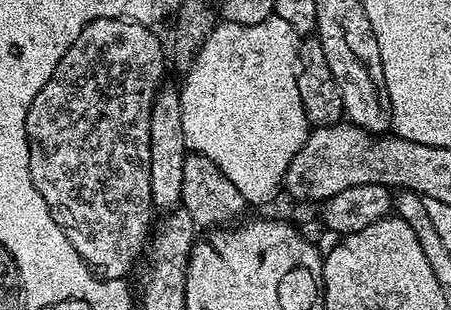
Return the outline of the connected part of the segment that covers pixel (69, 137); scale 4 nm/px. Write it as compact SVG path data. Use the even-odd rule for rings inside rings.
M102 18L93 20L73 40L69 52L61 56L61 64L49 76L45 88L33 96L33 104L29 104L29 112L25 116L25 132L29 140L29 172L33 176L33 184L37 192L41 192L41 200L49 204L49 212L53 220L65 232L69 244L77 248L81 260L99 278L121 278L126 279L127 273L135 266L139 257L144 257L145 247L149 242L149 235L153 230L153 207L151 204L151 189L149 188L149 118L151 116L151 105L155 95L161 89L163 78L163 62L165 66L165 46L159 43L156 31L149 26L142 26L139 22L131 22L128 18Z

